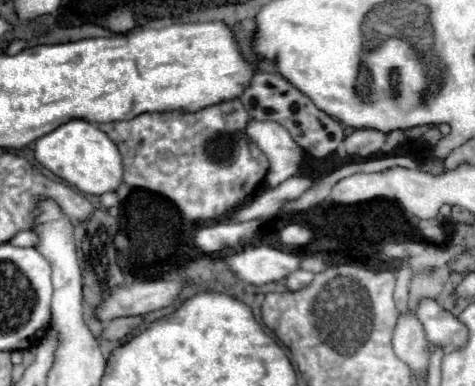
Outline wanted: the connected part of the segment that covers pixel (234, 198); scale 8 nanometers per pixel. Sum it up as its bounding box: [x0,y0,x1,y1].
[98,98,268,220]

